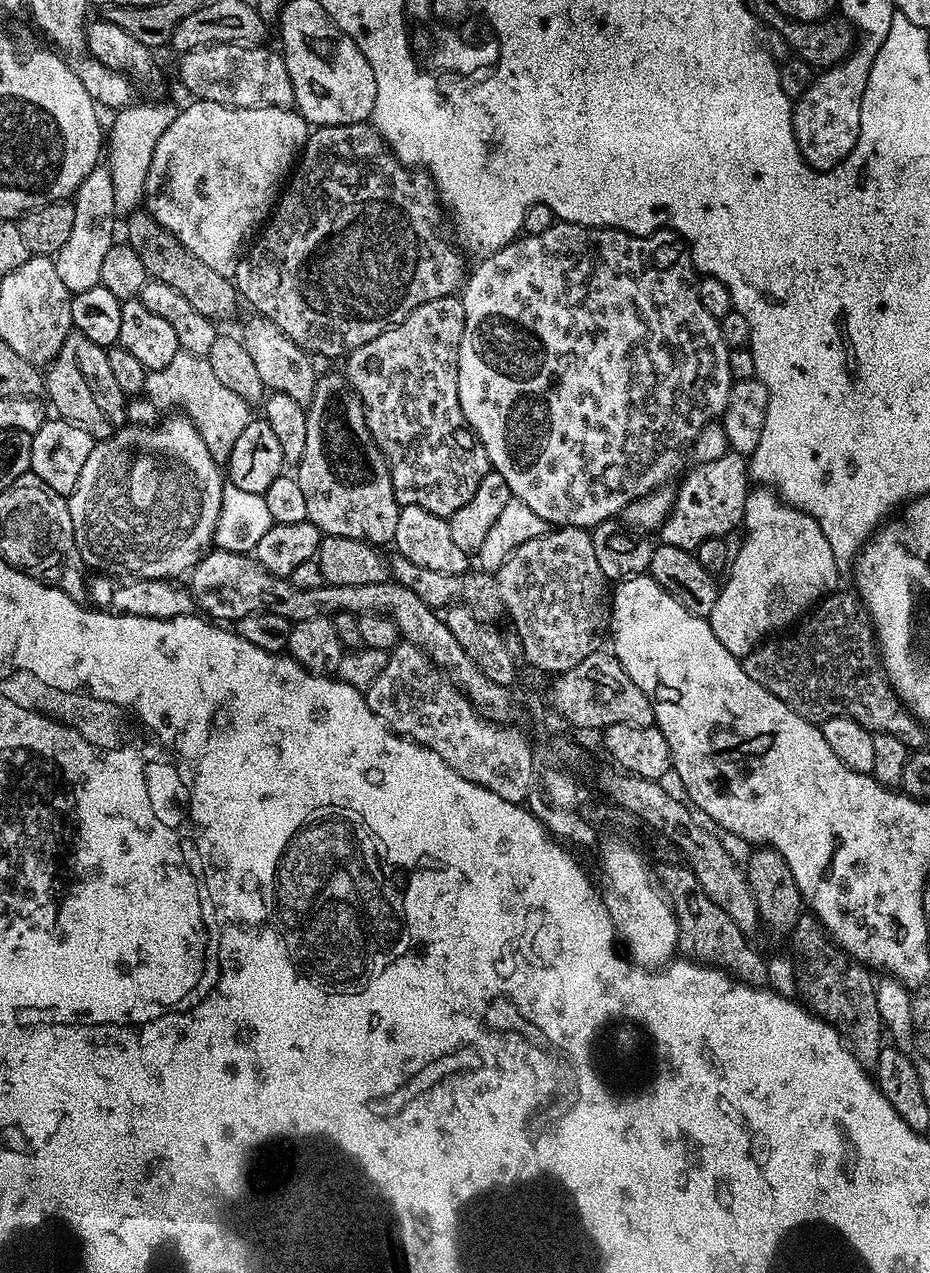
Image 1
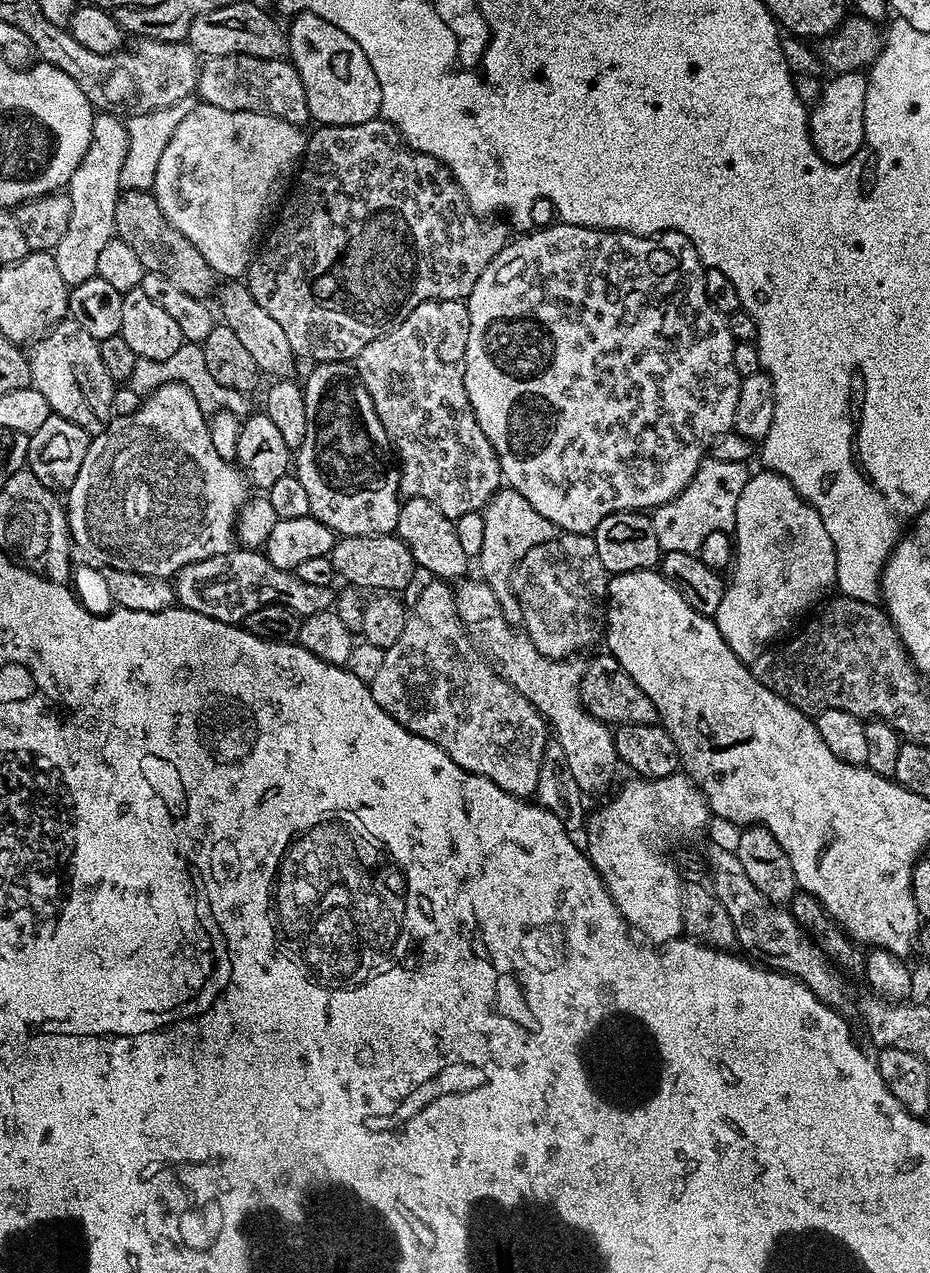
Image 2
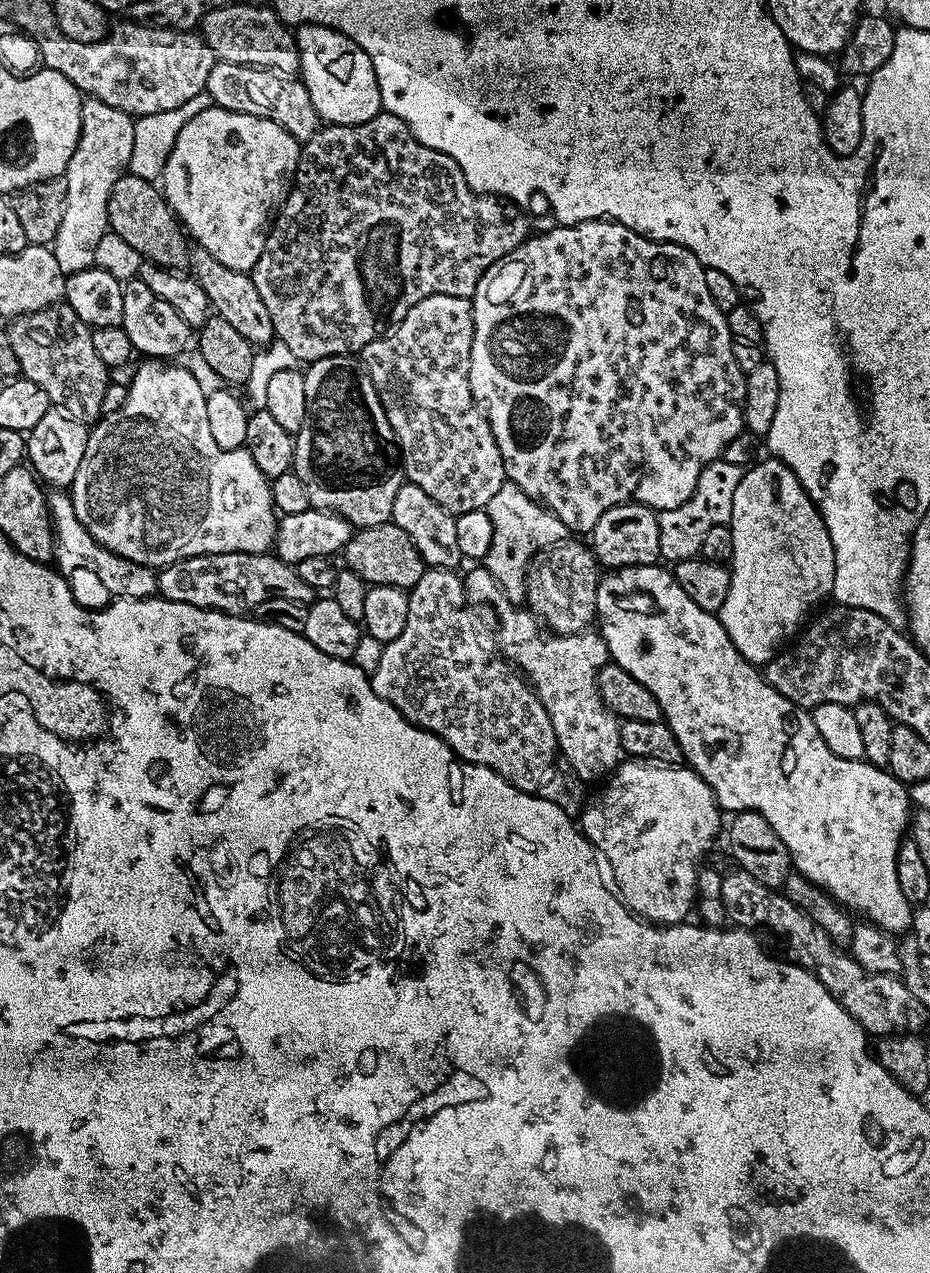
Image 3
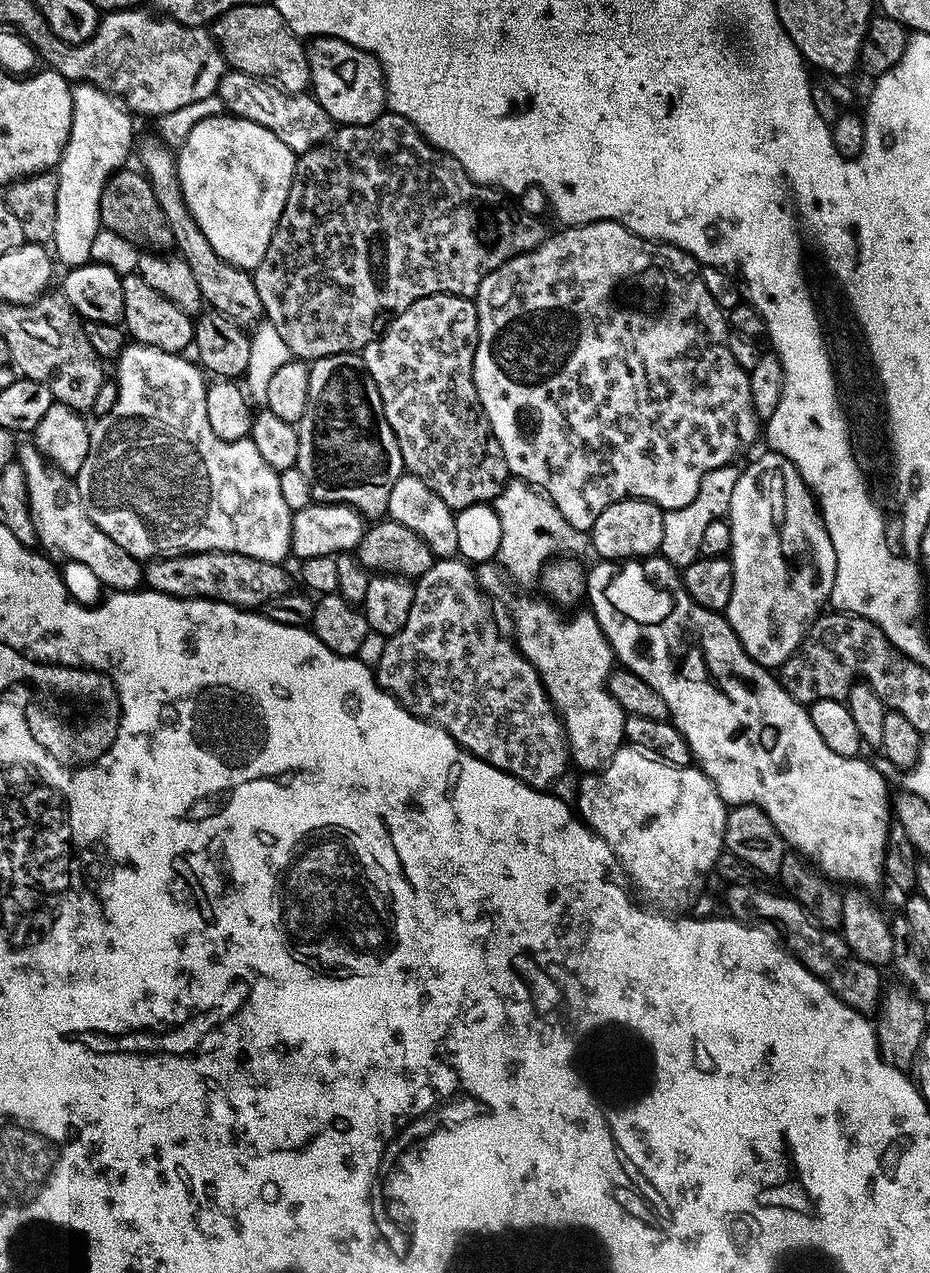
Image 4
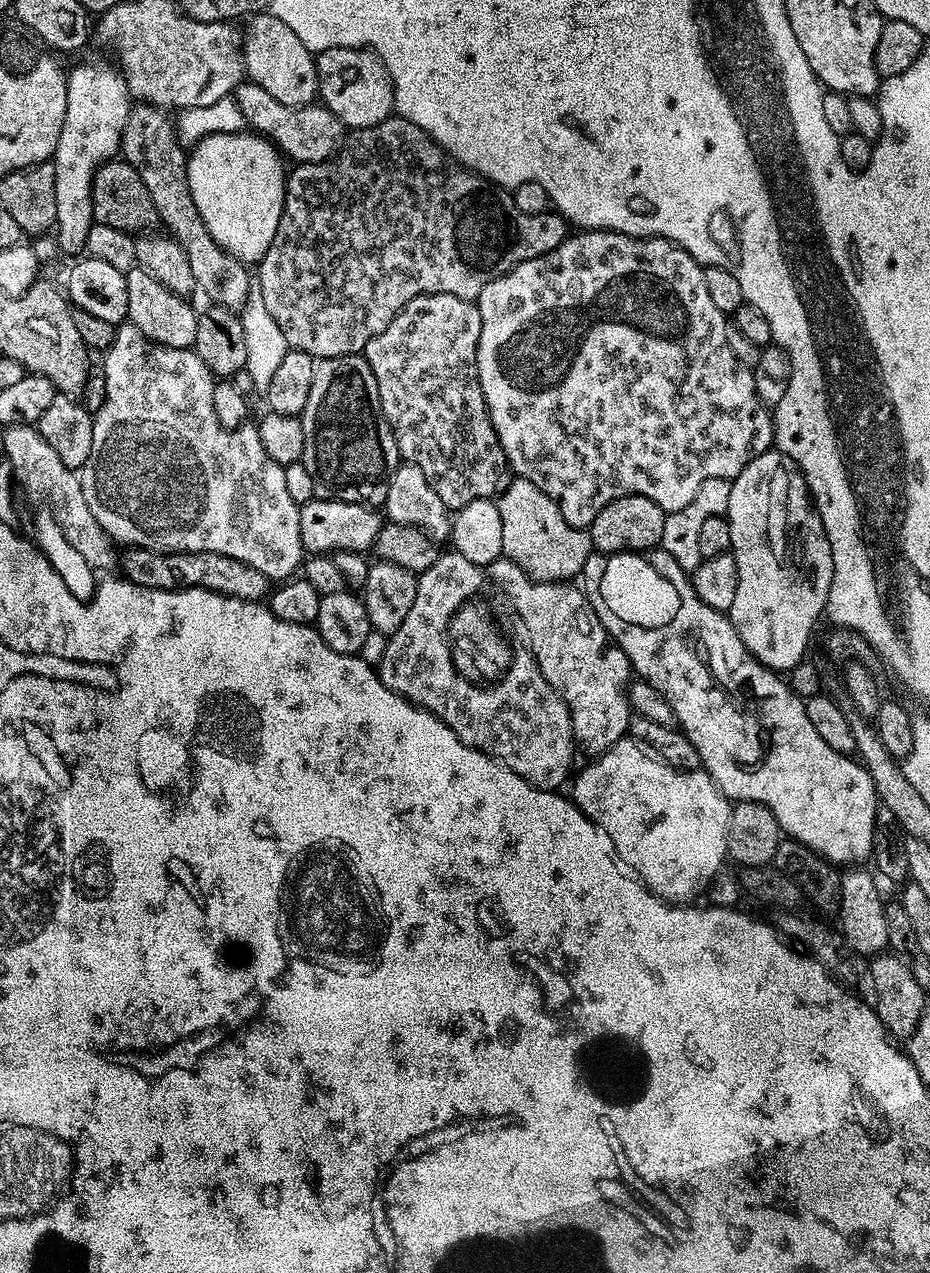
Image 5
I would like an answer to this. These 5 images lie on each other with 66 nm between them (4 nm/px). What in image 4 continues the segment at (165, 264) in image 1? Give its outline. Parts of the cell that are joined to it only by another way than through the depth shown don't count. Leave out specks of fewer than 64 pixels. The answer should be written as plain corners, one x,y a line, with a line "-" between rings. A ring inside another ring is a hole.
128,166
121,168
106,182
100,203
101,225
114,230
114,234
122,234
126,242
134,242
141,250
167,253
174,243
170,226
166,224
166,214
162,214
162,206
158,206
158,198
154,198
147,176
143,171
131,172
130,169

